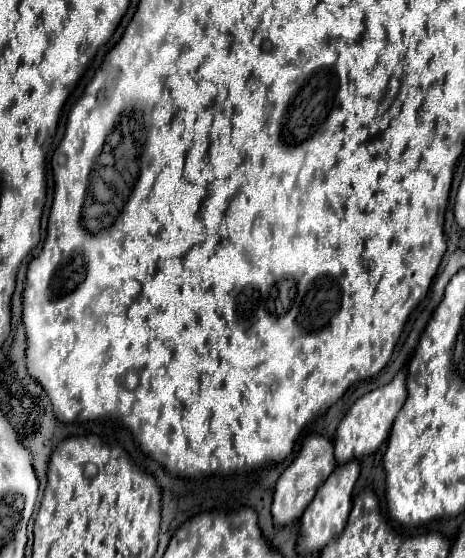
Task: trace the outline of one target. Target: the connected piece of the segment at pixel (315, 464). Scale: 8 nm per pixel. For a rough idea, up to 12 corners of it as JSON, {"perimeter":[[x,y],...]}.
{"perimeter":[[326,437],[304,441],[274,487],[276,527],[300,519],[334,471]]}

